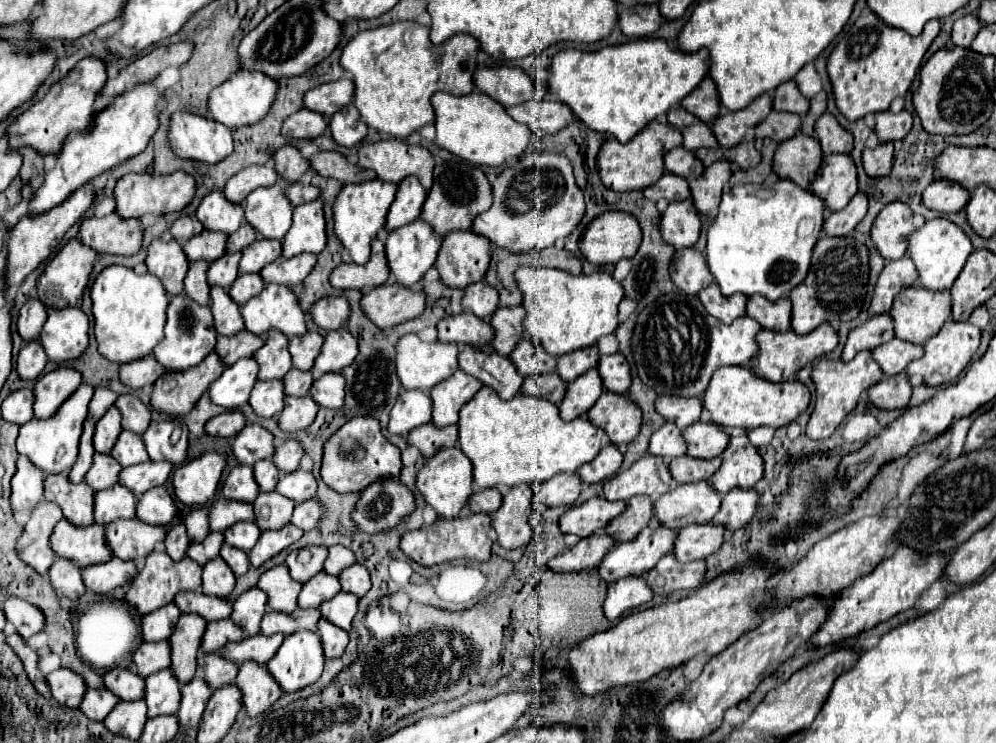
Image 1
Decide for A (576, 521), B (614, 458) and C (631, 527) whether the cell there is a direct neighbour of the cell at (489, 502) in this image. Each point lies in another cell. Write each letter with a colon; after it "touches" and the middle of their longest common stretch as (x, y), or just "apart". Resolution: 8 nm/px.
A: apart
B: apart
C: apart

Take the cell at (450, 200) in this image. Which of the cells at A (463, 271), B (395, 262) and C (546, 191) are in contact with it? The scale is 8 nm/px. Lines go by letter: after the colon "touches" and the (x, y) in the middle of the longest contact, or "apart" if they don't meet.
A: touches (457, 230)
B: touches (432, 226)
C: touches (487, 208)

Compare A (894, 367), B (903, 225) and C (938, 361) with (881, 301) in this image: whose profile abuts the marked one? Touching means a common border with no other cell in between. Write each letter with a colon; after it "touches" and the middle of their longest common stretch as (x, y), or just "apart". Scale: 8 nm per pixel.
A: apart
B: touches (897, 258)
C: apart

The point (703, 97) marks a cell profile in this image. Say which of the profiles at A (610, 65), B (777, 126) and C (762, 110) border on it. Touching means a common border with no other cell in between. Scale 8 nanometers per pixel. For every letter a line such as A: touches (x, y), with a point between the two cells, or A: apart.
A: touches (694, 88)
B: apart
C: touches (716, 117)

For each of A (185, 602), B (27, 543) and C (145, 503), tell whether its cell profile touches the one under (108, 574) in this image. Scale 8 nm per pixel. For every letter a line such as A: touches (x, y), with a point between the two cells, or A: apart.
A: apart
B: apart
C: apart

